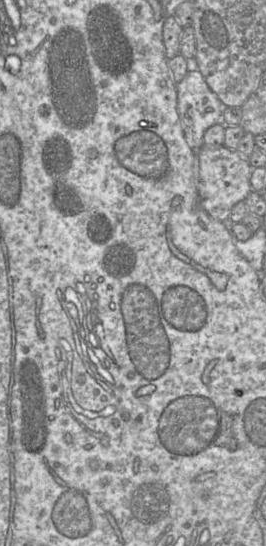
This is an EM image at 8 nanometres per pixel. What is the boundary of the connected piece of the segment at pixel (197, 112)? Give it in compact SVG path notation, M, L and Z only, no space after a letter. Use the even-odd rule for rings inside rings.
M188 71L176 84L177 112L189 147L198 151L203 145L205 131L222 123L226 106L209 88L203 75L198 71Z

